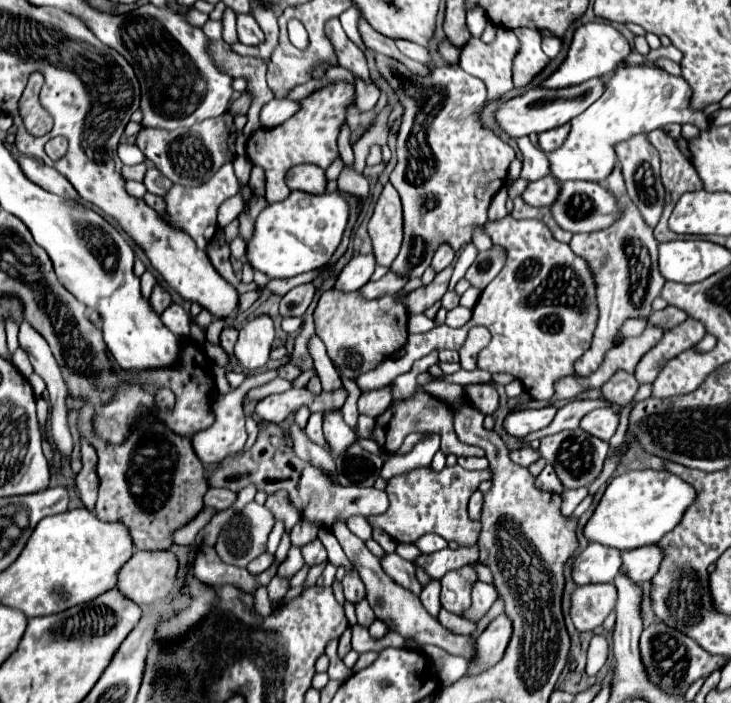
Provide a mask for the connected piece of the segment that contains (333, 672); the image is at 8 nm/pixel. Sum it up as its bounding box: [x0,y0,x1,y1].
[326,641,354,681]

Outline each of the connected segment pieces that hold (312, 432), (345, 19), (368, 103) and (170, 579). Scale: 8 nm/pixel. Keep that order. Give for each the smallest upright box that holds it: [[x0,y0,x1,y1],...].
[[306,413,326,445],[340,7,368,53],[356,81,378,111],[118,551,178,605]]

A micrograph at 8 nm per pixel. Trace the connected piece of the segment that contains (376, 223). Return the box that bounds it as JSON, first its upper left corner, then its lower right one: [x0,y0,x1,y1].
[368,183,402,267]

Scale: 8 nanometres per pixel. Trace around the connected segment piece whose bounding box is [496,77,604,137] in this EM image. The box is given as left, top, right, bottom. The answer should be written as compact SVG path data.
M600 77L590 79L586 83L580 83L576 87L528 89L522 95L506 101L498 109L496 119L502 125L502 129L506 133L510 133L512 137L524 137L524 135L530 135L530 133L542 133L542 131L550 131L550 129L556 129L556 127L568 123L572 117L586 111L602 93L604 93L604 81Z

